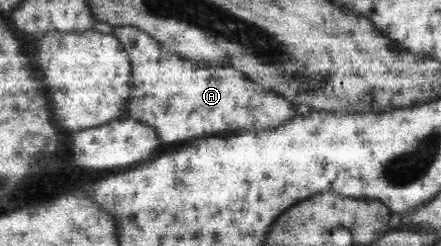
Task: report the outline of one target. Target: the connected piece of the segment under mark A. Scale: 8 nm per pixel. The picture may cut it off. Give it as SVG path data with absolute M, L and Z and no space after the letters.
M119 25L112 32L119 38L131 60L131 105L127 111L133 119L157 129L163 143L209 137L241 129L273 129L285 125L301 114L291 100L259 87L233 67L197 67L178 52L163 47L146 31L133 25Z

